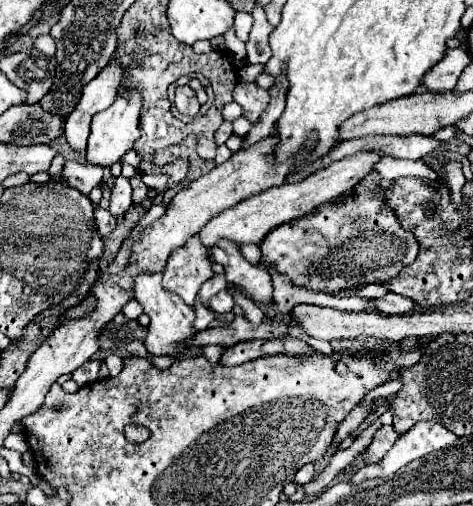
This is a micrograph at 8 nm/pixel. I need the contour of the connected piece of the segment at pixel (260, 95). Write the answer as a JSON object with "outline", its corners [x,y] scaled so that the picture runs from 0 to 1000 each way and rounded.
{"outline":[[[503,162],[495,174],[495,198],[516,213],[516,233],[524,241],[541,241],[541,233],[558,221],[558,213],[571,202],[571,182],[541,170],[541,166],[520,166]]]}

